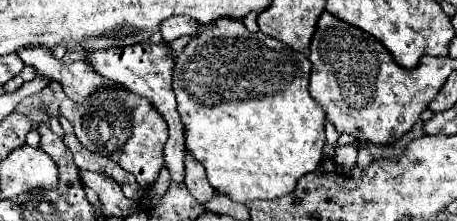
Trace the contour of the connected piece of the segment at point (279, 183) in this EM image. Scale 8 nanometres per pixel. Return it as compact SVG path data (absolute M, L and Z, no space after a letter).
M221 18L213 30L201 32L175 60L173 92L187 130L187 150L205 166L211 186L233 202L271 200L295 190L297 180L323 160L327 114L309 94L311 62L305 54L263 34L249 32L241 20Z

